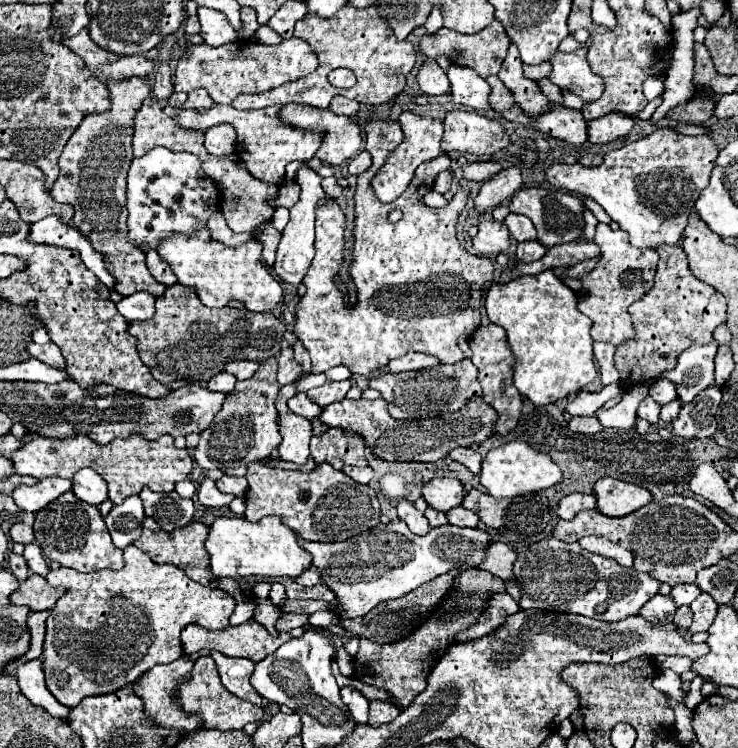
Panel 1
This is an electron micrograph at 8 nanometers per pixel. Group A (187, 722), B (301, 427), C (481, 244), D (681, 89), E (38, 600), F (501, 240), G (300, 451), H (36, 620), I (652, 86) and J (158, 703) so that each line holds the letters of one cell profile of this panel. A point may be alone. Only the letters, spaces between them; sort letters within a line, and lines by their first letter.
A J
B G
C F
D
E
H
I

